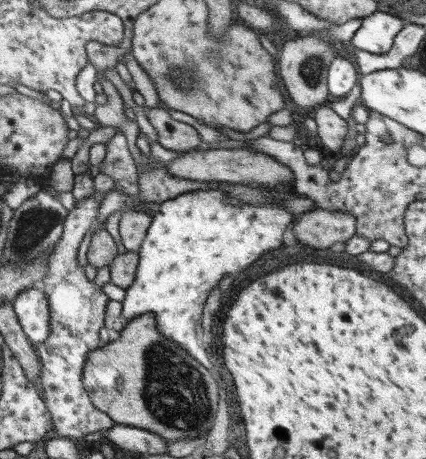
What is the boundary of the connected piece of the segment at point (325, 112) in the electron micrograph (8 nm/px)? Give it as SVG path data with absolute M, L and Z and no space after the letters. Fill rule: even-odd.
M319 106L313 118L318 125L317 135L321 143L334 155L339 154L347 135L347 120L327 106Z

